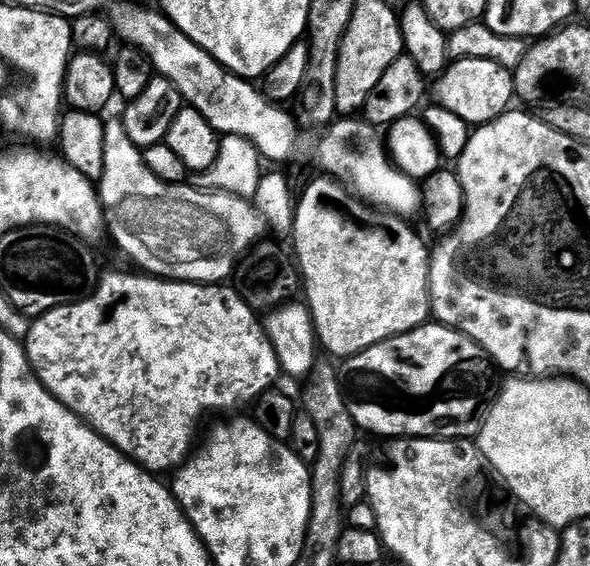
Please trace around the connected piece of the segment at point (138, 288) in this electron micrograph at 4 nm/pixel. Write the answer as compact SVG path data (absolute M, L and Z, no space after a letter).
M114 272L110 276L105 275L97 284L95 292L91 296L88 296L82 302L77 304L67 304L61 308L55 308L45 314L45 316L37 316L28 325L28 337L25 338L22 343L24 345L24 351L28 353L28 361L32 367L32 372L42 382L42 386L49 392L54 398L58 398L58 402L70 409L79 420L84 421L89 428L93 428L97 434L104 436L109 442L119 450L123 452L129 460L134 461L135 464L139 464L141 468L145 468L148 472L153 474L161 474L160 472L171 473L173 470L180 467L190 455L190 449L193 447L192 435L196 432L196 423L200 420L200 415L203 414L204 408L236 408L239 404L251 405L255 400L260 397L263 392L269 391L273 387L272 384L276 379L281 379L282 373L280 370L280 363L276 357L276 351L274 346L268 341L268 336L264 333L264 325L261 317L257 313L252 311L252 305L240 295L239 291L235 287L225 286L223 283L219 284L194 284L191 282L173 282L171 280L165 280L163 278L157 278L151 274L136 274L140 276L127 276L124 272Z

